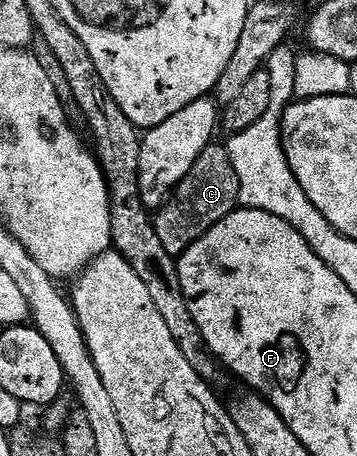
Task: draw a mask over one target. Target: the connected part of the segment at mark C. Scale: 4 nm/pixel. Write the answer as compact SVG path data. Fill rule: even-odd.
M219 143L207 145L202 155L194 159L194 167L186 171L186 179L182 179L172 196L155 210L158 240L172 257L179 259L188 248L198 243L198 239L202 239L202 235L206 235L206 231L210 231L210 227L222 223L222 219L226 219L226 215L233 213L240 204L238 171L234 171L231 152Z

